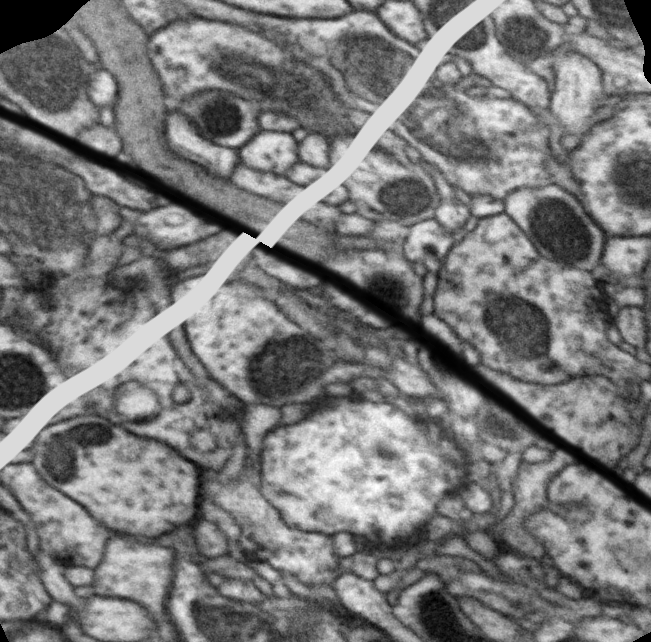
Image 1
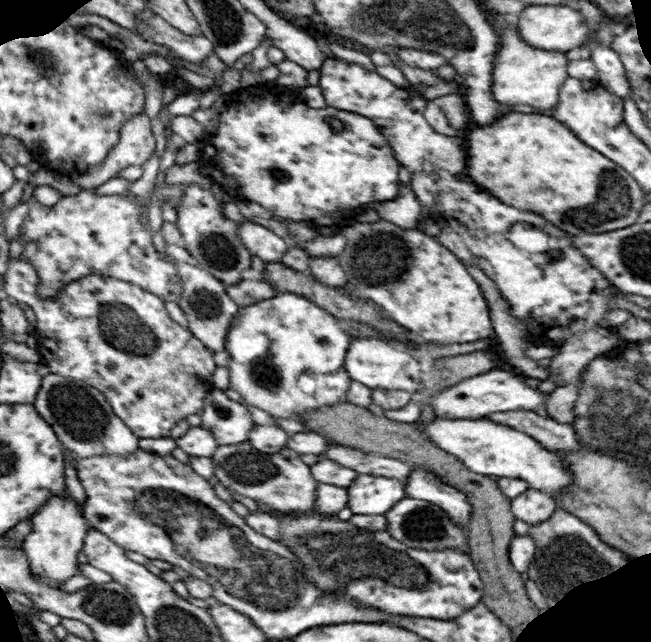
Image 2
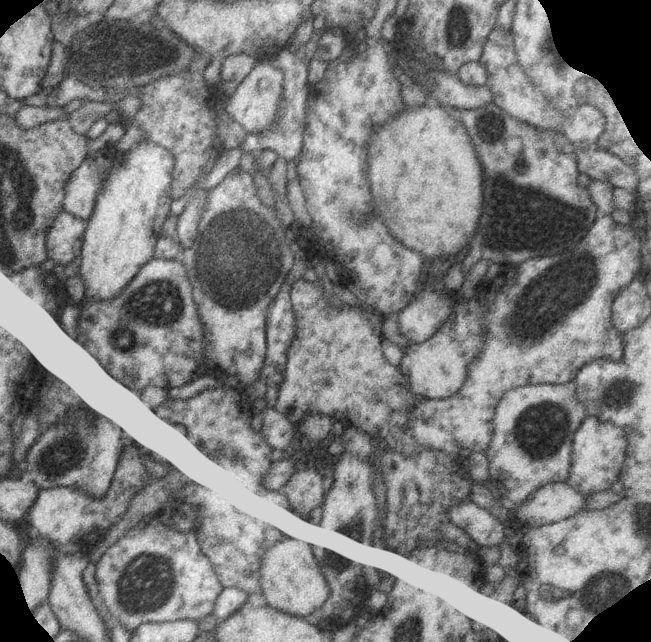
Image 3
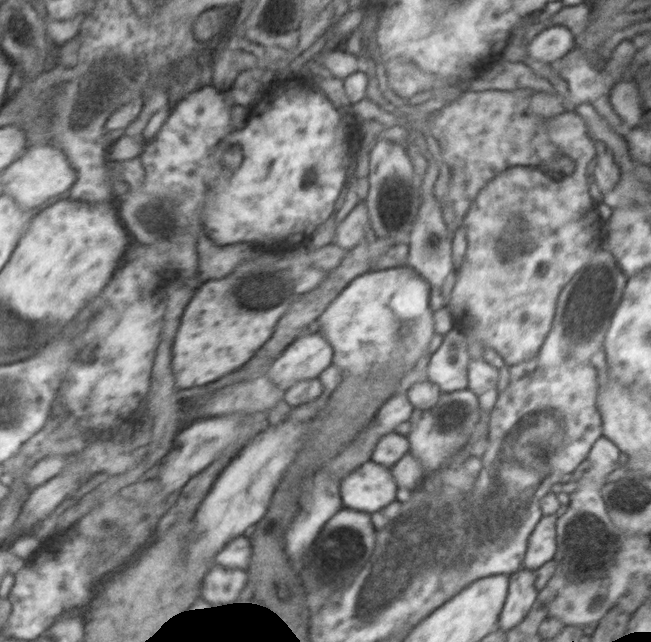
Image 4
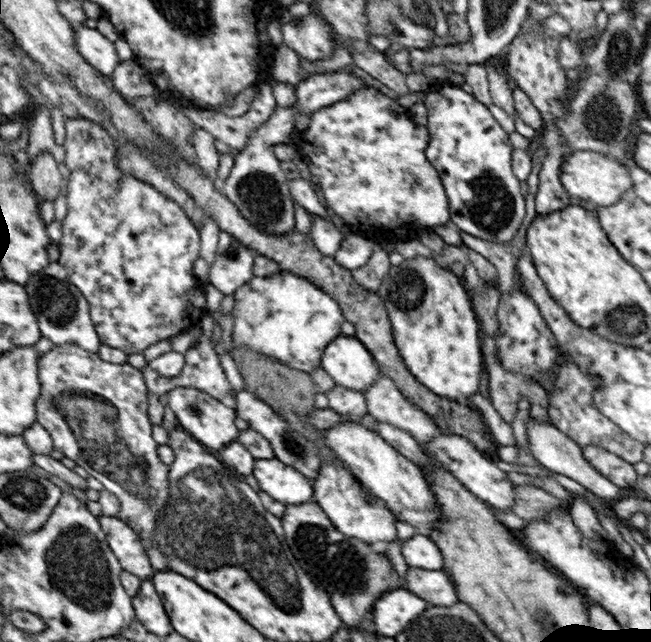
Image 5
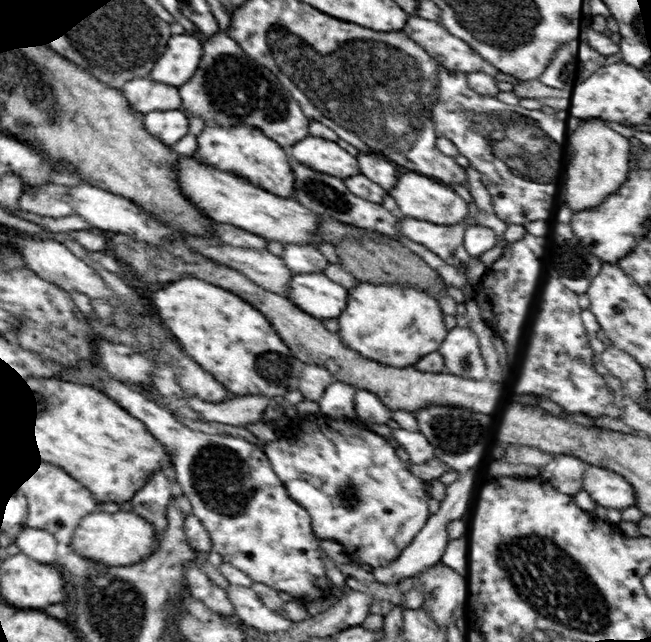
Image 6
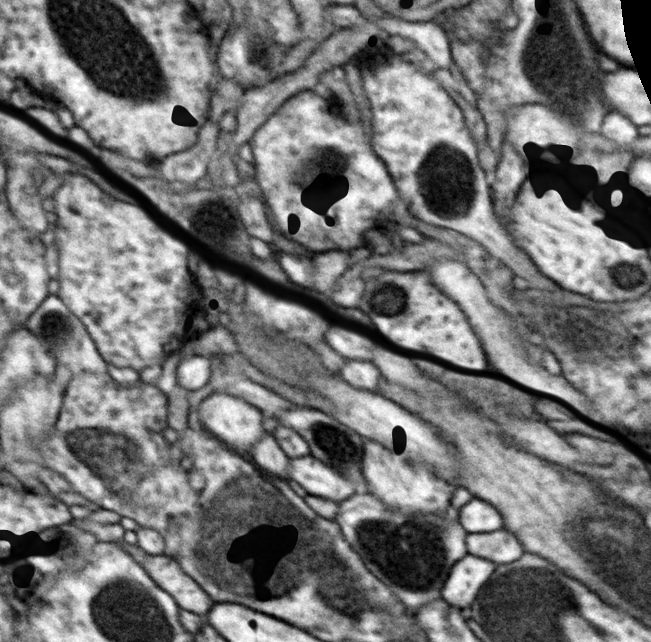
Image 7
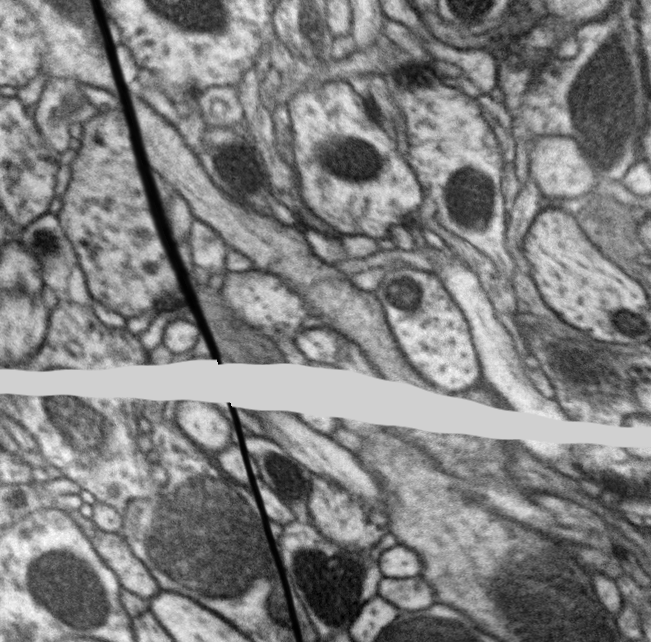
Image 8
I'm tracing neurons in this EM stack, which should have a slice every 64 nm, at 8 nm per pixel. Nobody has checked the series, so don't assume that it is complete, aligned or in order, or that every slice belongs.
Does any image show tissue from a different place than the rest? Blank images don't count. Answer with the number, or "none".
3

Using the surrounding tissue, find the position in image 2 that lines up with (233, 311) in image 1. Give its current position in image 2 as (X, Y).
(437, 317)

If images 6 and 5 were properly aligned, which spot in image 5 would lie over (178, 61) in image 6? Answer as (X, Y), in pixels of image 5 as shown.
(394, 611)

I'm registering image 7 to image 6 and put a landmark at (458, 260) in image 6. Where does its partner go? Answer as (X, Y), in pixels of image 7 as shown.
(217, 356)

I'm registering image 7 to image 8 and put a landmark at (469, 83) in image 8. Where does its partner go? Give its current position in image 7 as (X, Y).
(426, 56)

